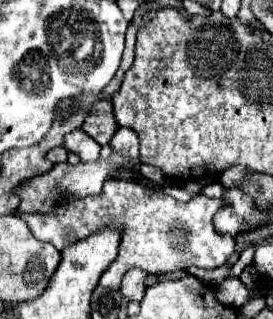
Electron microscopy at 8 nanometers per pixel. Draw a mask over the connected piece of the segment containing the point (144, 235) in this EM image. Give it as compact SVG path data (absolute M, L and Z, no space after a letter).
M110 179L102 187L100 195L74 199L58 207L54 215L30 215L30 213L16 213L16 215L20 215L28 223L32 235L38 241L52 243L60 251L66 245L92 235L94 231L114 225L120 227L122 233L120 233L118 257L102 273L102 287L120 289L124 273L134 267L140 267L150 275L164 275L188 267L214 269L225 264L228 257L234 253L236 243L233 237L220 235L214 229L212 217L220 207L222 199L212 199L202 193L182 203L172 199L170 195L152 193L138 183Z

